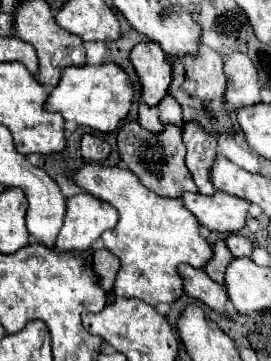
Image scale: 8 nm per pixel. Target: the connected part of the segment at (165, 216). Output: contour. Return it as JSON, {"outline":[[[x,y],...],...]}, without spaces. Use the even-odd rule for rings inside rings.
{"outline":[[[86,164],[76,172],[74,182],[88,194],[112,204],[120,214],[116,228],[102,234],[106,250],[120,260],[114,282],[118,298],[138,298],[150,306],[158,302],[172,304],[184,294],[178,266],[190,264],[192,268],[204,268],[210,262],[214,254],[212,246],[200,234],[198,220],[192,212],[186,210],[180,200],[162,198],[148,190],[128,168]]]}

